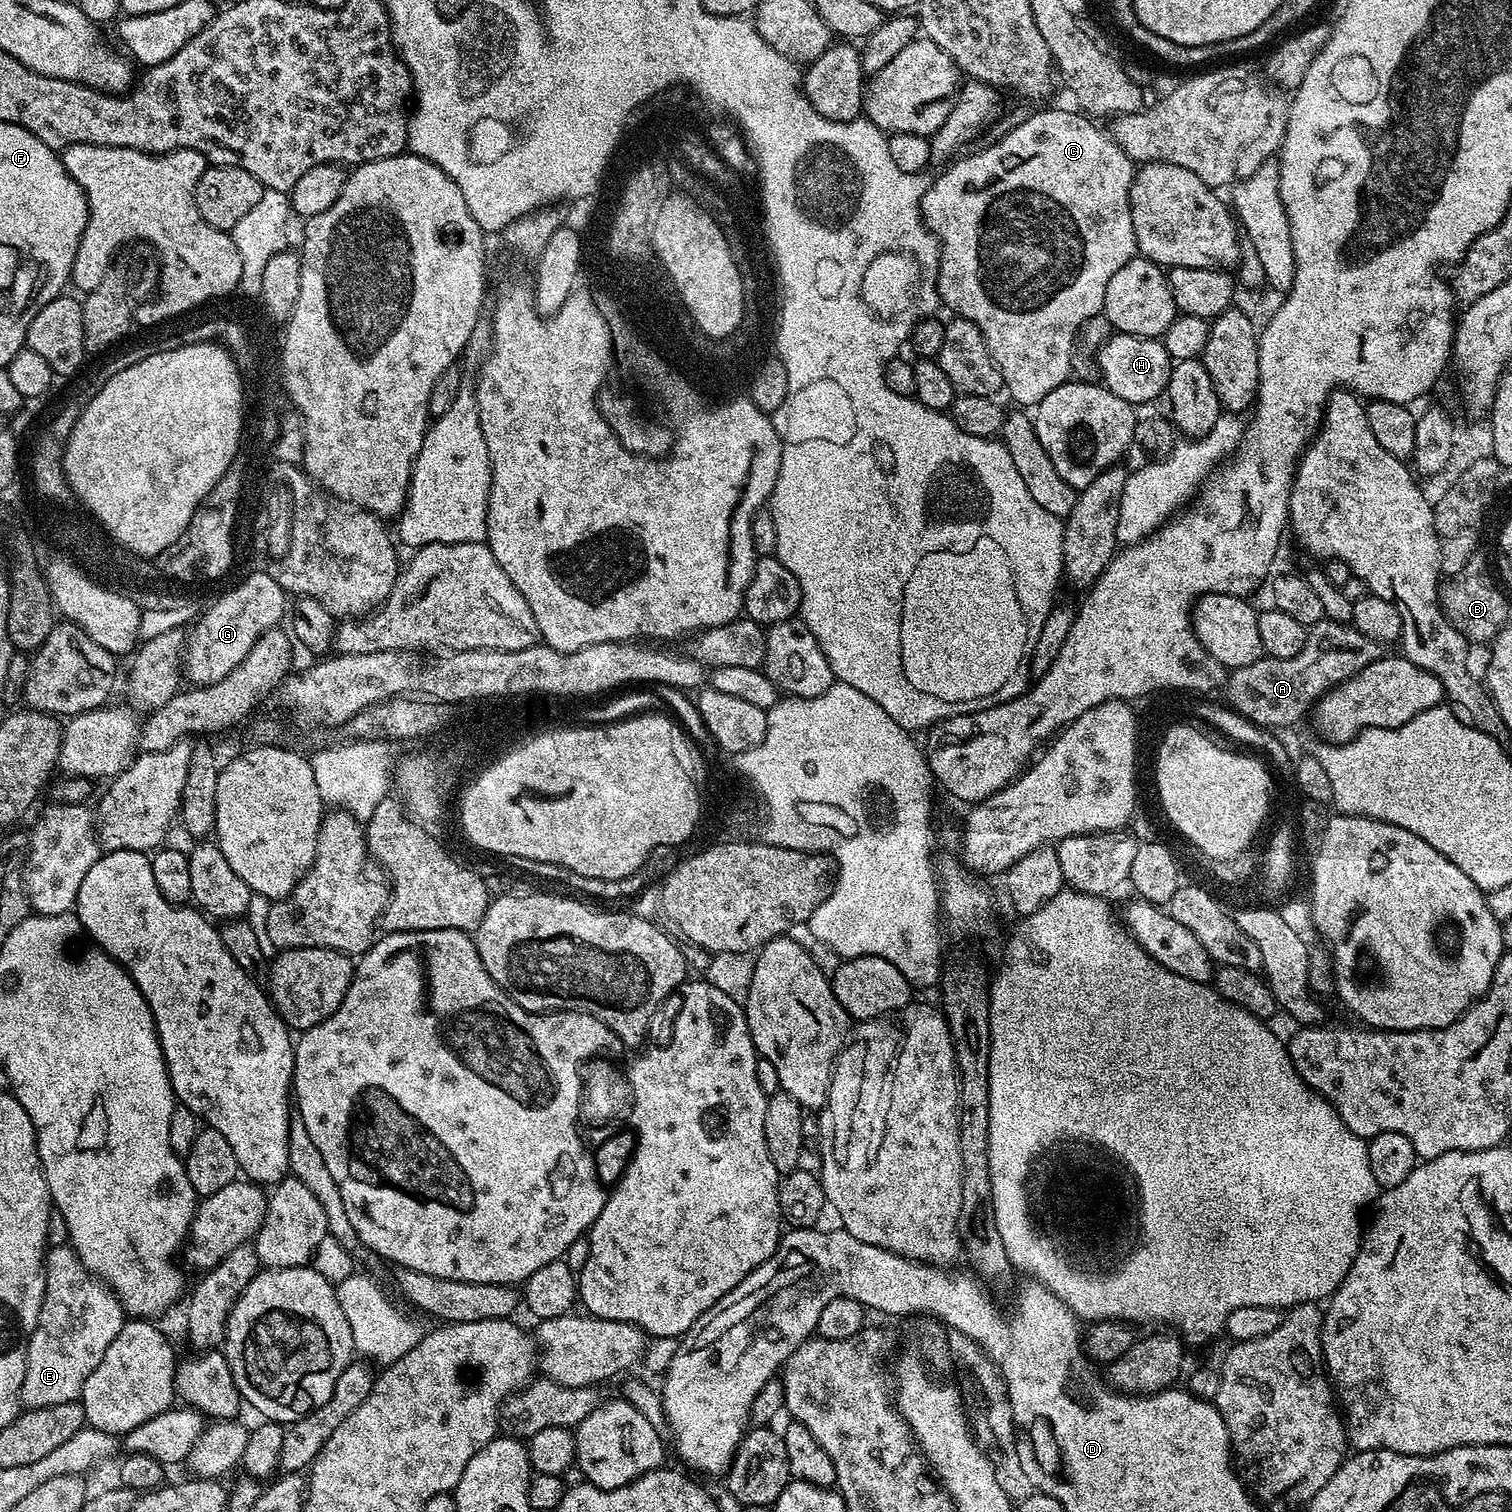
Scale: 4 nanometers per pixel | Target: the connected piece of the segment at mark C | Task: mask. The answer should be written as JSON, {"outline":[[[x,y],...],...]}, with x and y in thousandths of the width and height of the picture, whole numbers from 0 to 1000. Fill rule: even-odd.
{"outline":[[[693,71],[691,74],[685,74],[683,77],[679,77],[673,85],[668,85],[659,95],[656,95],[638,106],[633,105],[628,108],[624,112],[625,114],[614,121],[608,134],[608,142],[611,144],[611,147],[622,158],[622,178],[619,187],[622,198],[632,206],[630,207],[633,210],[644,213],[644,216],[647,216],[655,231],[656,239],[663,247],[665,259],[667,259],[675,269],[688,267],[689,263],[694,261],[694,258],[707,251],[710,245],[709,234],[712,220],[722,209],[729,207],[731,189],[734,189],[734,184],[737,184],[737,181],[739,181],[739,179],[742,179],[742,176],[745,176],[745,173],[747,173],[753,167],[750,147],[747,142],[750,107],[735,93],[735,89],[731,85],[729,87],[729,85],[724,85],[722,83],[724,81],[719,76],[712,74],[706,74],[704,71]]]}

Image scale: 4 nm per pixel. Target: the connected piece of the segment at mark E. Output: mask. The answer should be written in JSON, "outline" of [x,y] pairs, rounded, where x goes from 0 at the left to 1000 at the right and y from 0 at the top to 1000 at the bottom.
{"outline":[[[45,823],[38,825],[32,825],[29,832],[29,860],[26,867],[26,873],[19,888],[17,898],[17,911],[15,911],[13,928],[17,932],[41,930],[41,927],[52,927],[57,911],[62,909],[70,890],[78,885],[81,877],[83,875],[83,868],[77,856],[71,849],[63,846],[59,841],[52,829]]]}

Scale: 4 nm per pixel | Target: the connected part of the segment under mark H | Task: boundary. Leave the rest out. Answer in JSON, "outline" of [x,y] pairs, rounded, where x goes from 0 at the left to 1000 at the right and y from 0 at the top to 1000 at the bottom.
{"outline":[[[736,221],[724,236],[726,249],[731,257],[749,269],[761,268],[766,261],[771,259],[775,247],[776,237],[770,230],[770,226],[761,222],[745,222]]]}

